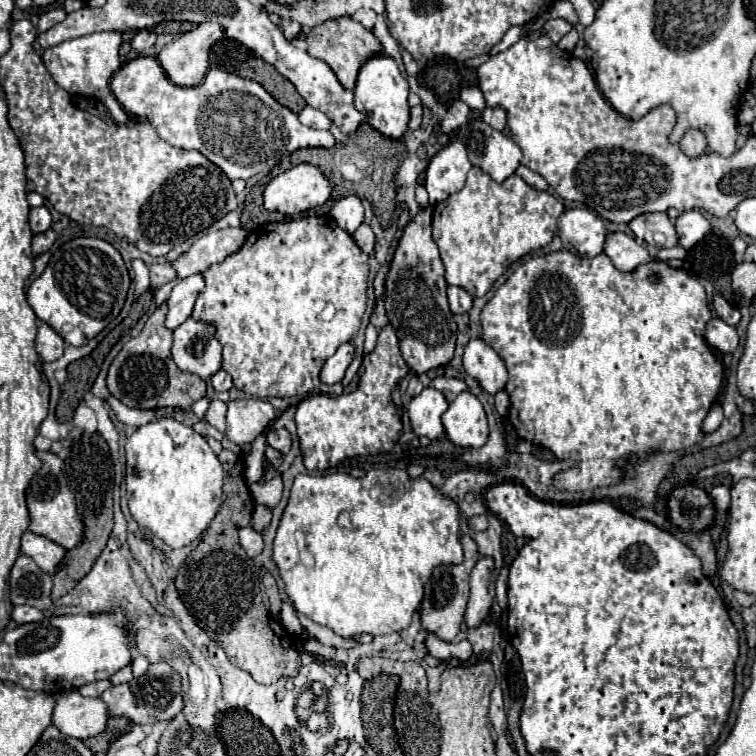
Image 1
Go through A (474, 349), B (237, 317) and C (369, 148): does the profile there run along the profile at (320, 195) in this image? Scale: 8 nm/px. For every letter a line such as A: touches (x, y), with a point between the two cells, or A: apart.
A: apart
B: touches (298, 215)
C: touches (326, 176)

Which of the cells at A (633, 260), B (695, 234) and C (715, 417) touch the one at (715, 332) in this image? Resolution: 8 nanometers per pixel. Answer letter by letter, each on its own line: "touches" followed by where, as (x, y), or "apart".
A: apart
B: apart
C: apart

